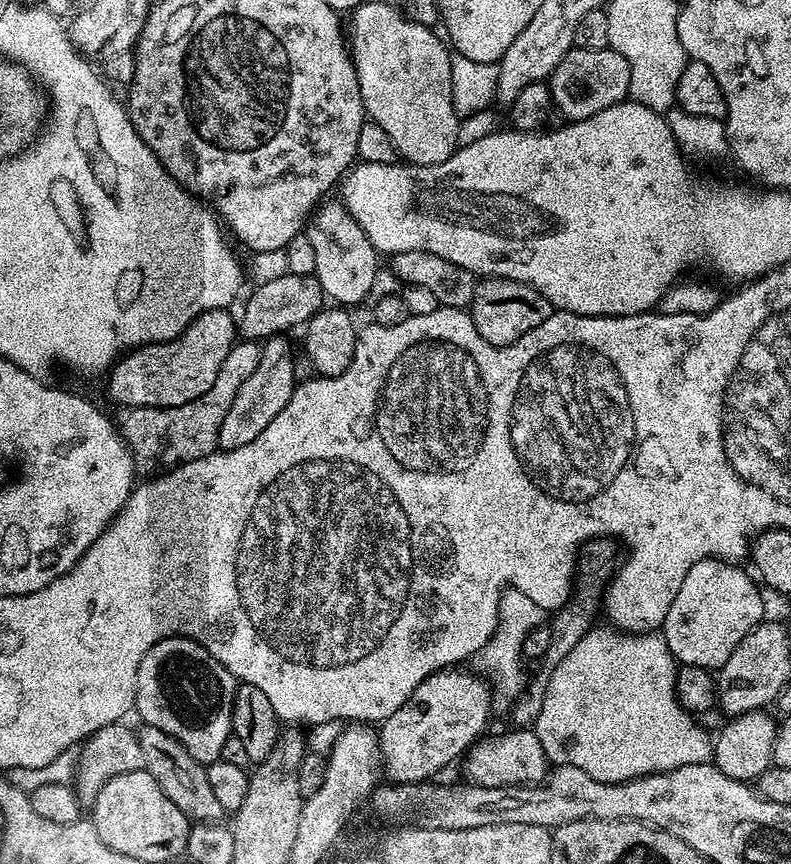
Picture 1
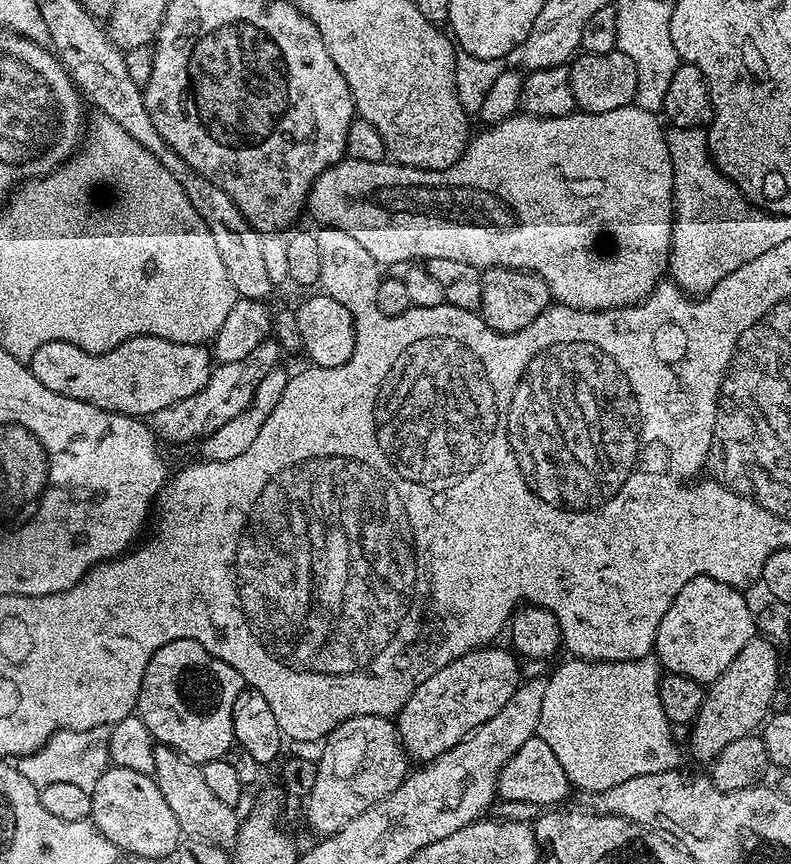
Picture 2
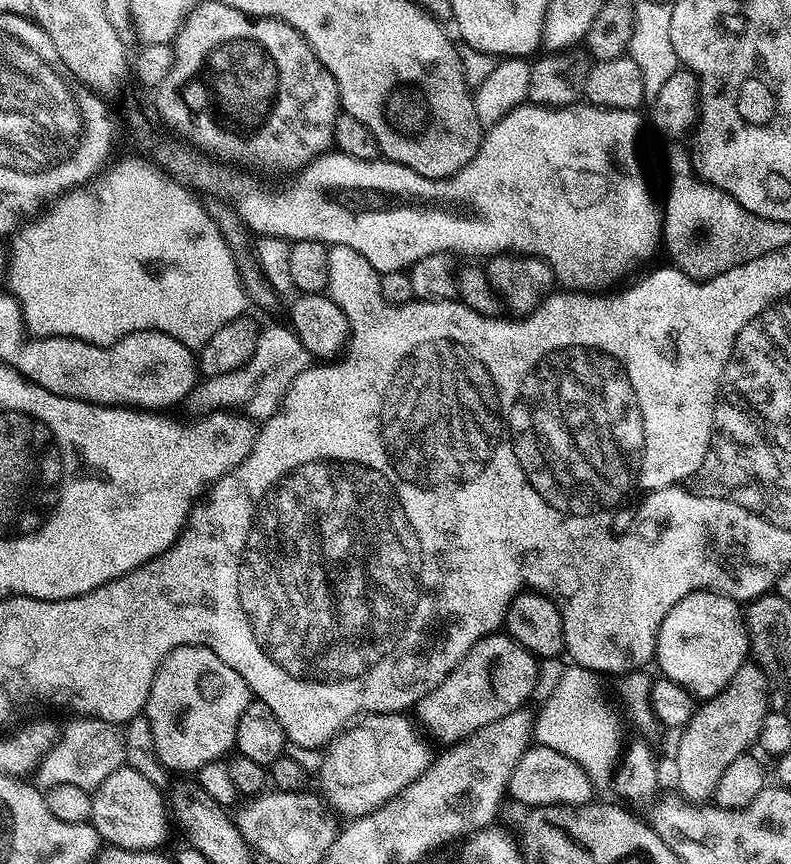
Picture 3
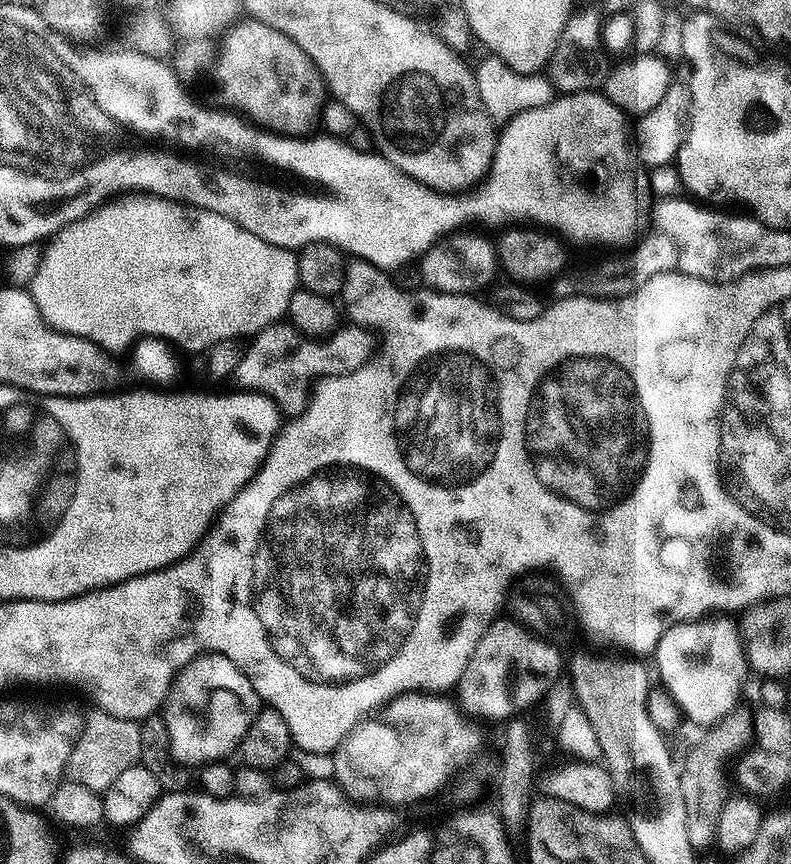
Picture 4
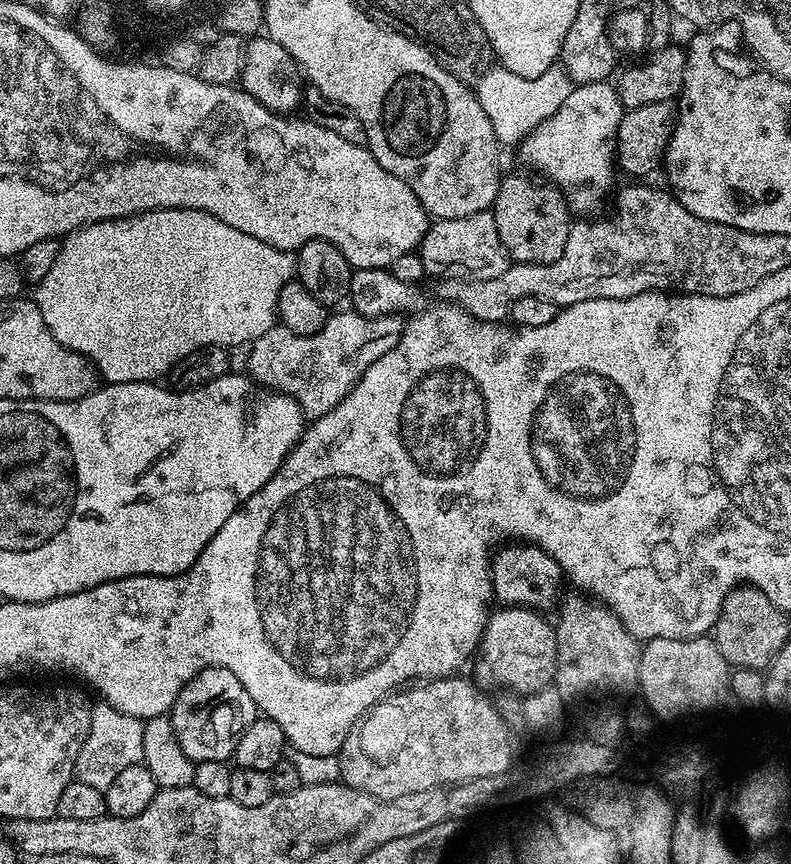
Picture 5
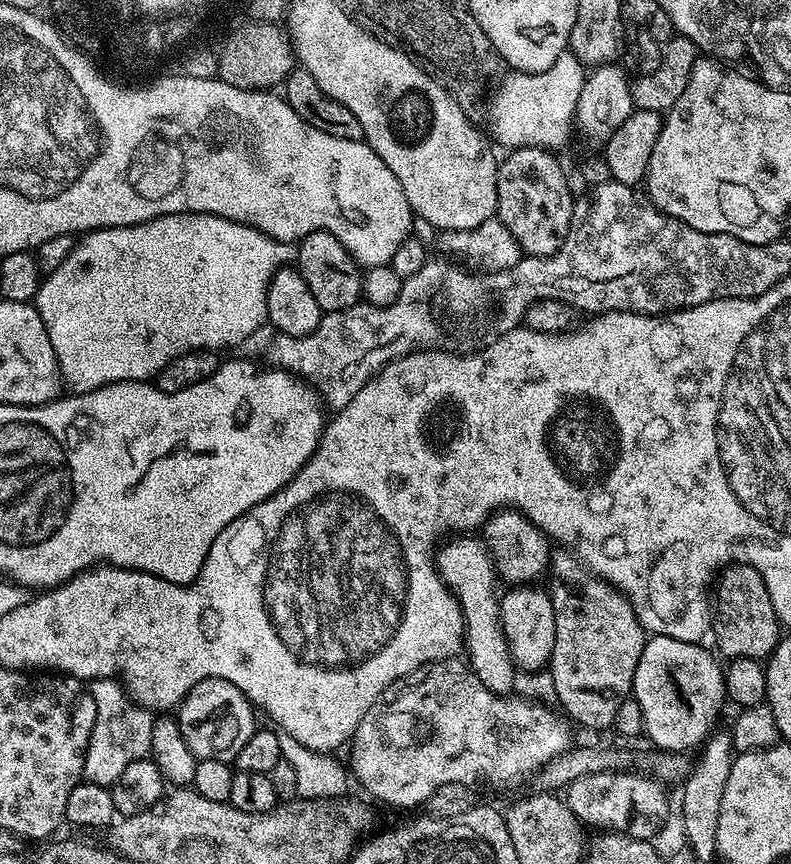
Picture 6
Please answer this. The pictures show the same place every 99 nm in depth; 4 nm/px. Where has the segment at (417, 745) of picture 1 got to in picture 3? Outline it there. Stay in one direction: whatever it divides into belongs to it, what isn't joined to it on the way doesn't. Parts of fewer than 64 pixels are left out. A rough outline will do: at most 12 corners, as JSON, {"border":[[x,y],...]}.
{"border":[[482,638],[416,705],[451,746],[525,707],[537,657]]}

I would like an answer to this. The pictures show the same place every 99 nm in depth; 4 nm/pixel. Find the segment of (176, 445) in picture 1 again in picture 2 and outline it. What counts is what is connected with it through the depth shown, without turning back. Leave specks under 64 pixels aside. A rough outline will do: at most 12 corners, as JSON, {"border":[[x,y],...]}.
{"border":[[269,338],[150,417],[165,445],[200,442],[252,404],[281,363]]}

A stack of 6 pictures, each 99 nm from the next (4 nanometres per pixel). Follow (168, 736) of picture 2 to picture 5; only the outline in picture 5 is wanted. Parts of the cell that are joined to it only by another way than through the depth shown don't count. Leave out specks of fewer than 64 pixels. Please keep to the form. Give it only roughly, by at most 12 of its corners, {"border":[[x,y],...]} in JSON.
{"border":[[203,668],[172,704],[182,750],[231,761],[258,715],[225,668]]}

